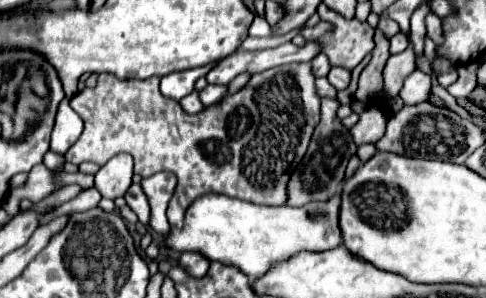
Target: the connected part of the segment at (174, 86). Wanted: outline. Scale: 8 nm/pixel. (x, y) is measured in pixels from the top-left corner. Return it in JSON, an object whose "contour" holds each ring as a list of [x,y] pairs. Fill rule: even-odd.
{"contour":[[[204,65],[204,67],[194,67],[194,69],[186,69],[182,73],[170,73],[166,77],[162,77],[160,81],[160,91],[162,95],[180,101],[182,97],[190,95],[194,91],[194,83],[198,77],[206,75],[212,69],[212,65]]]}

